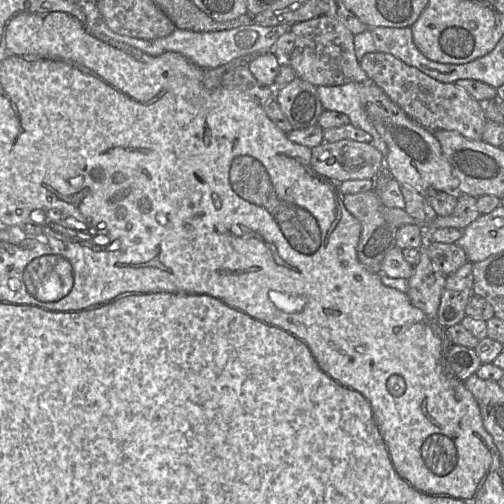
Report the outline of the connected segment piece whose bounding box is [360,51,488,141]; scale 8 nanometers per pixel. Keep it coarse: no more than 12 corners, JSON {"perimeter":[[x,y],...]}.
{"perimeter":[[385,52],[360,66],[432,132],[482,140],[483,105]]}

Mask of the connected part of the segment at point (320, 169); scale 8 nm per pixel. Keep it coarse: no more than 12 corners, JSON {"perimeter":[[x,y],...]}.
{"perimeter":[[323,141],[311,165],[336,183],[375,179],[386,169],[372,143]]}

